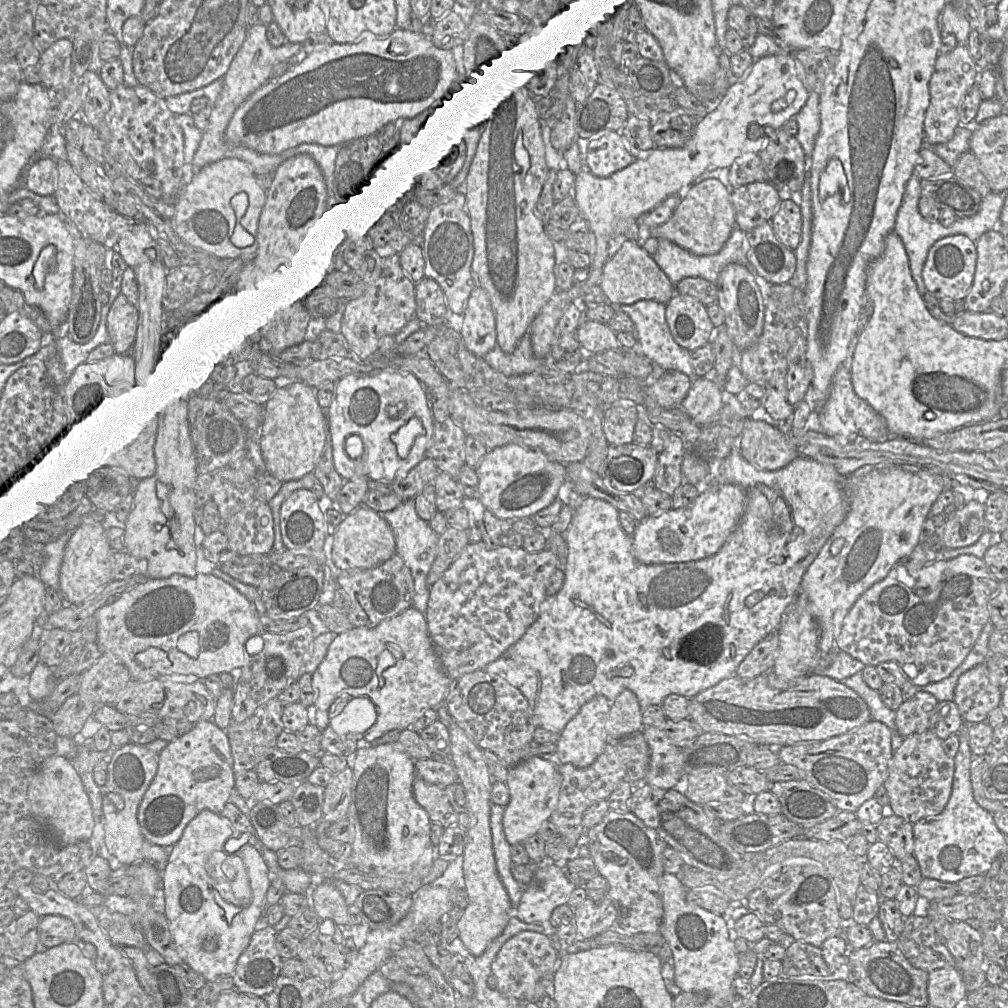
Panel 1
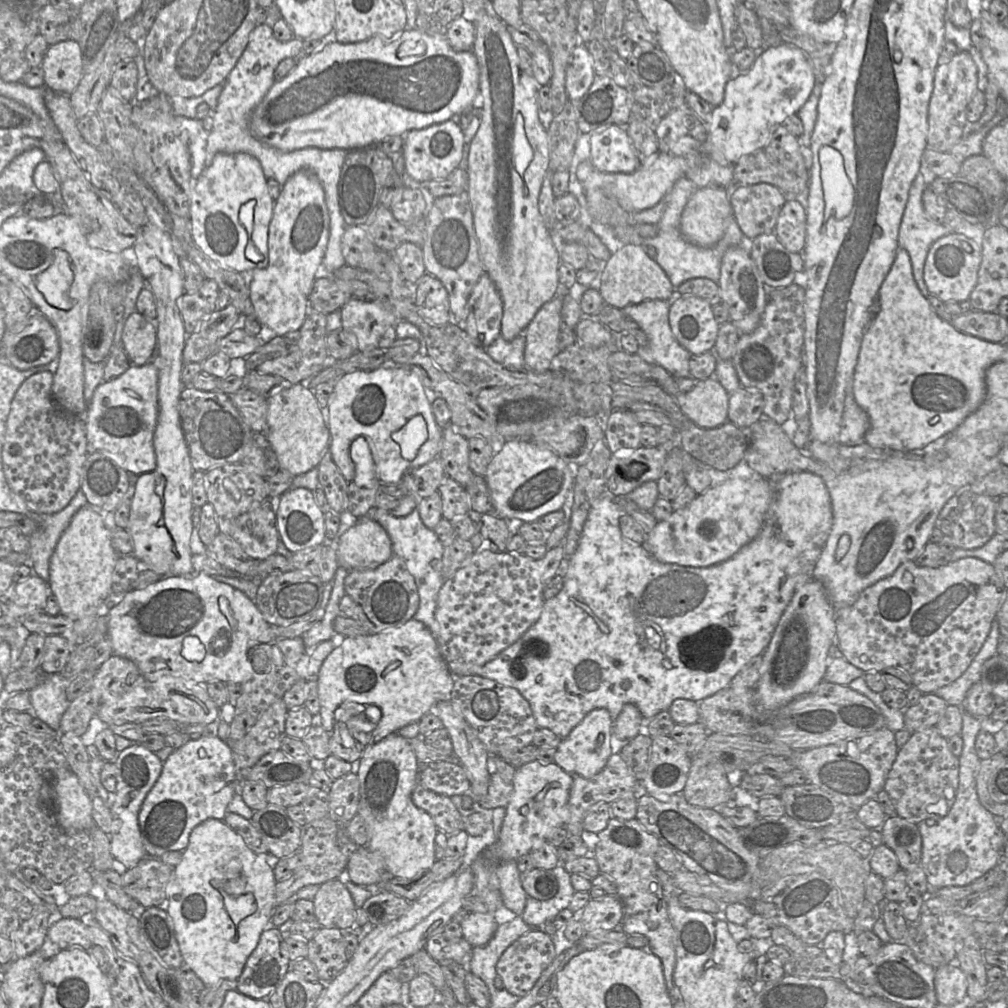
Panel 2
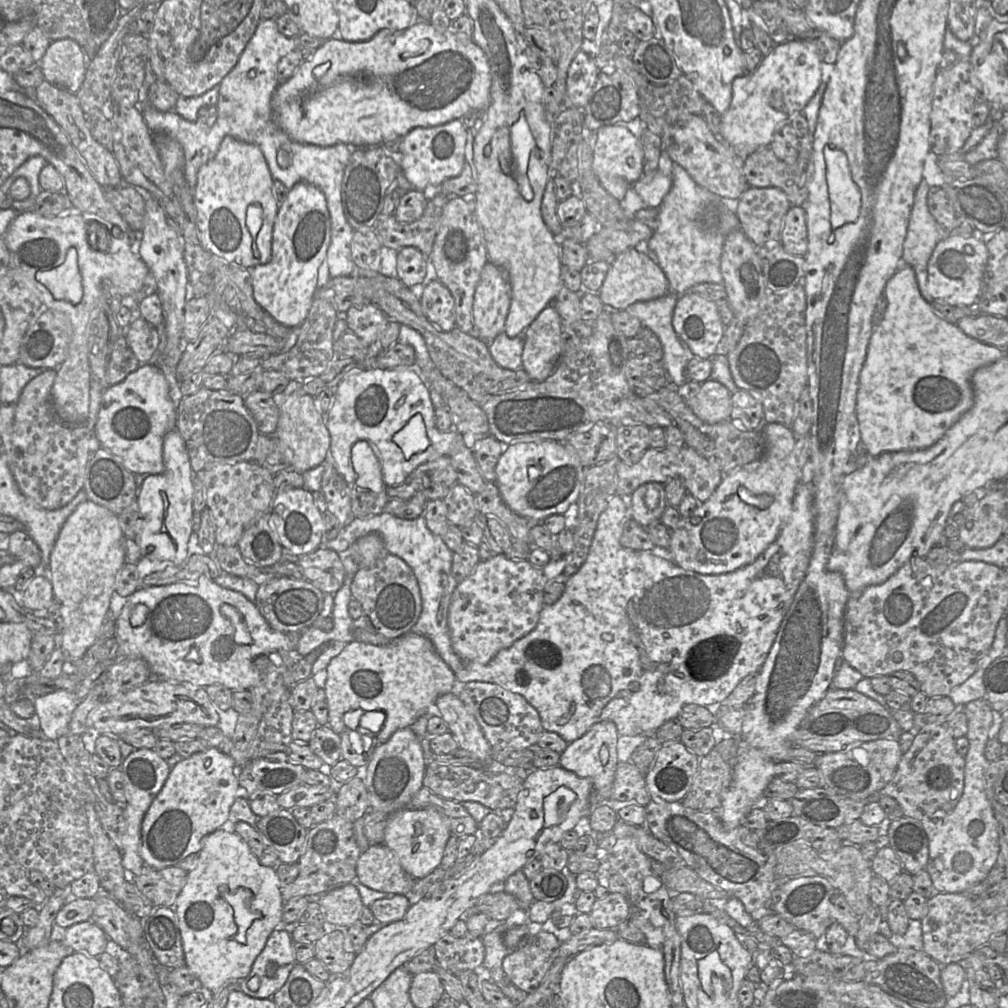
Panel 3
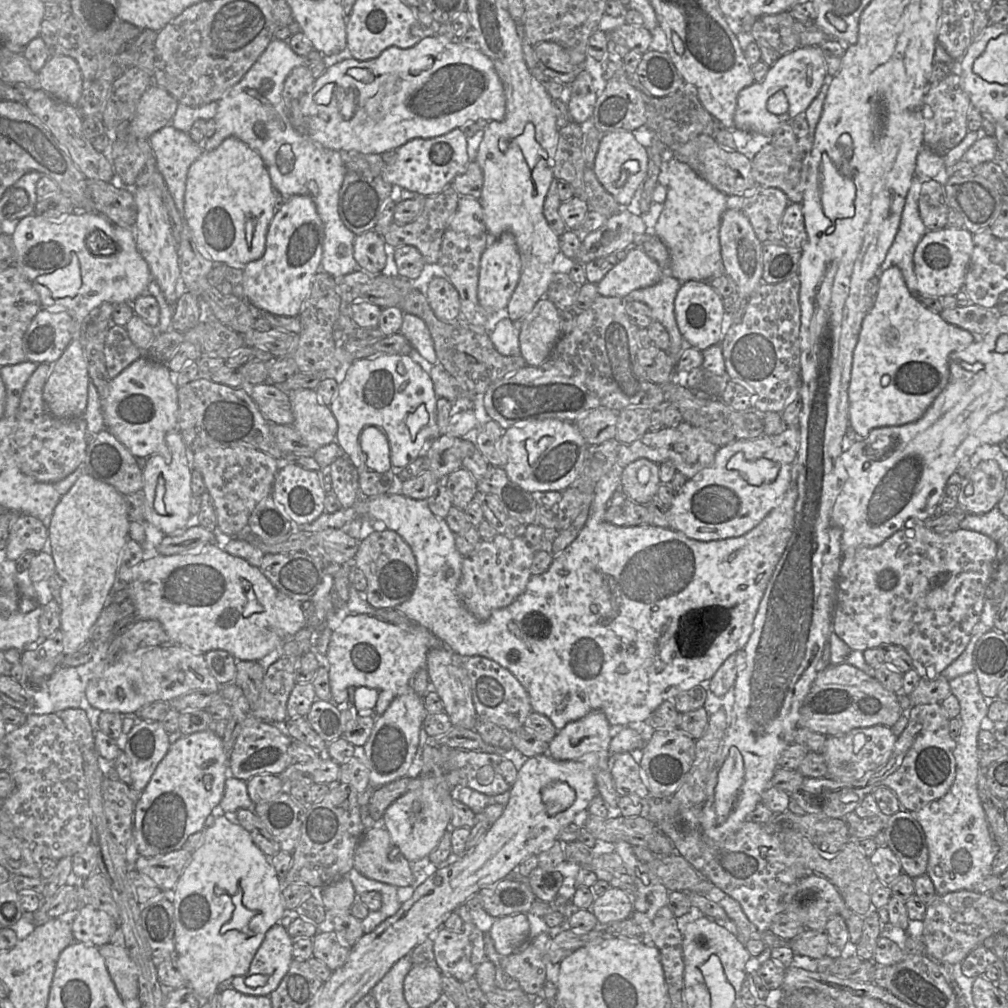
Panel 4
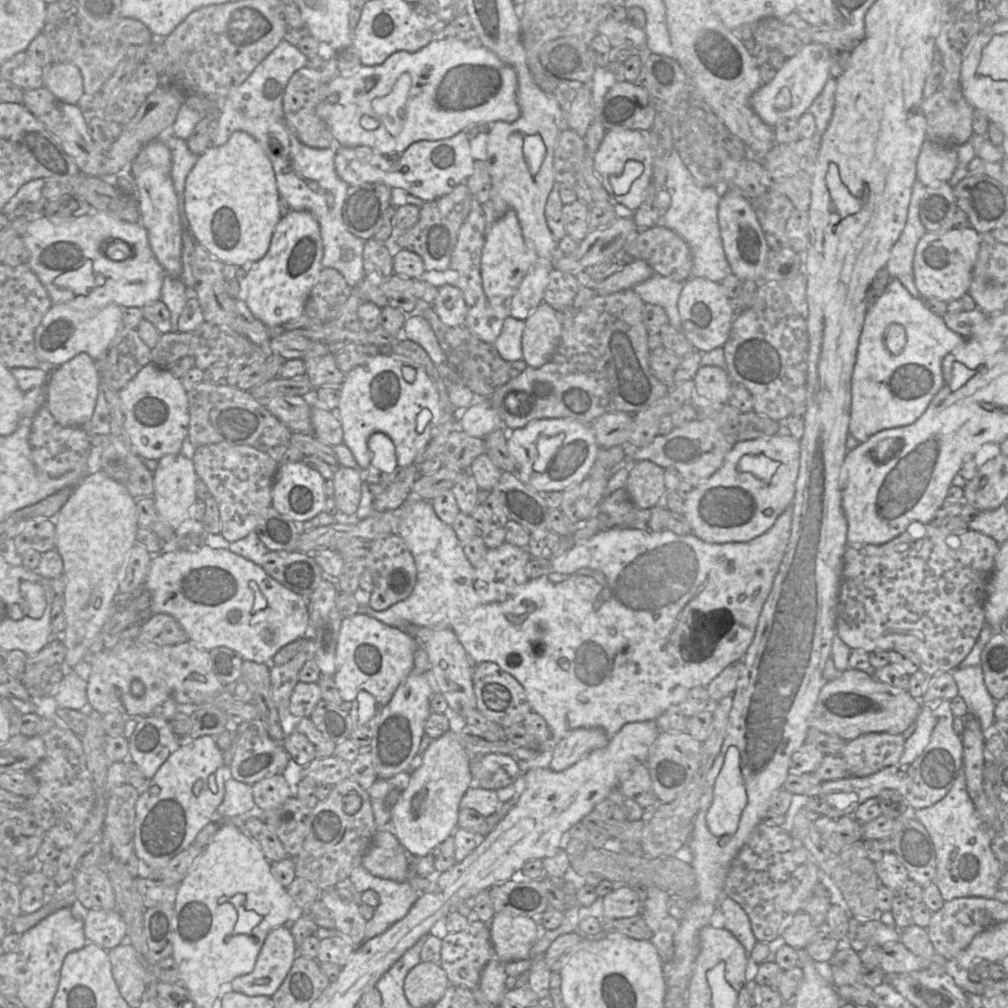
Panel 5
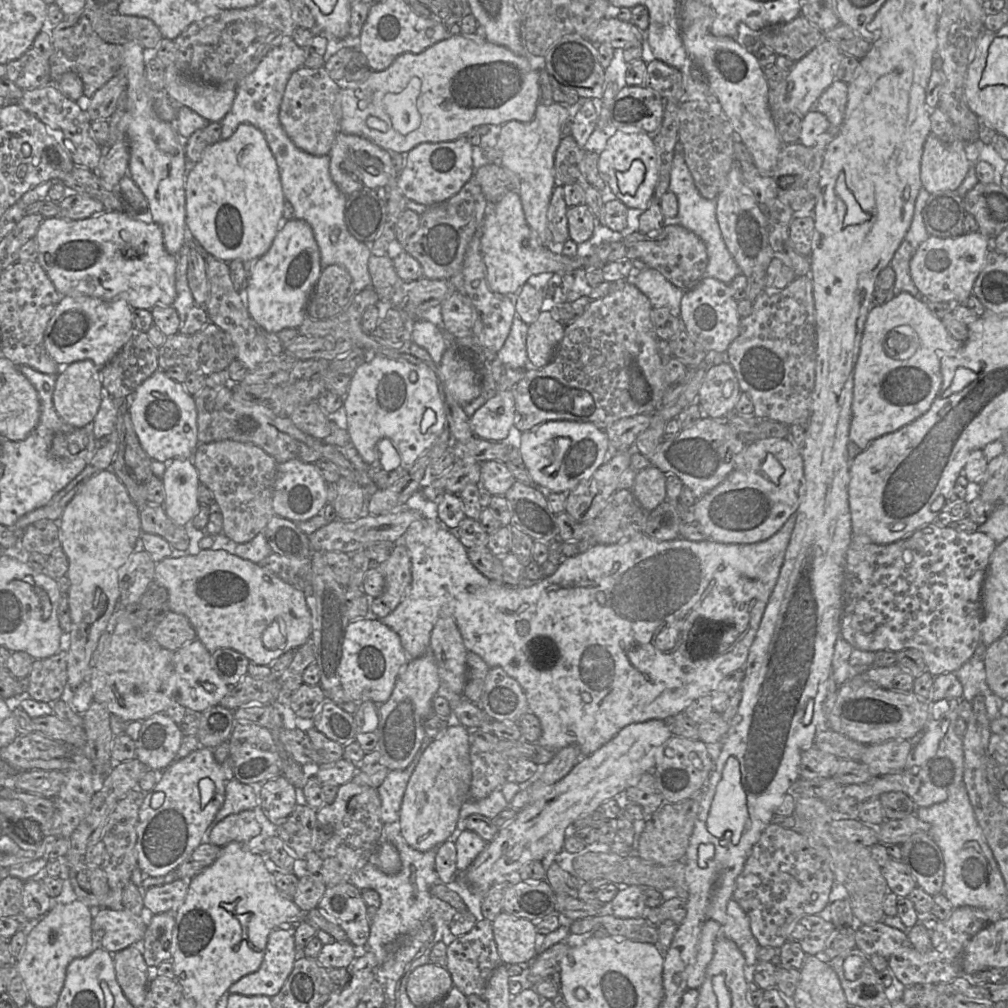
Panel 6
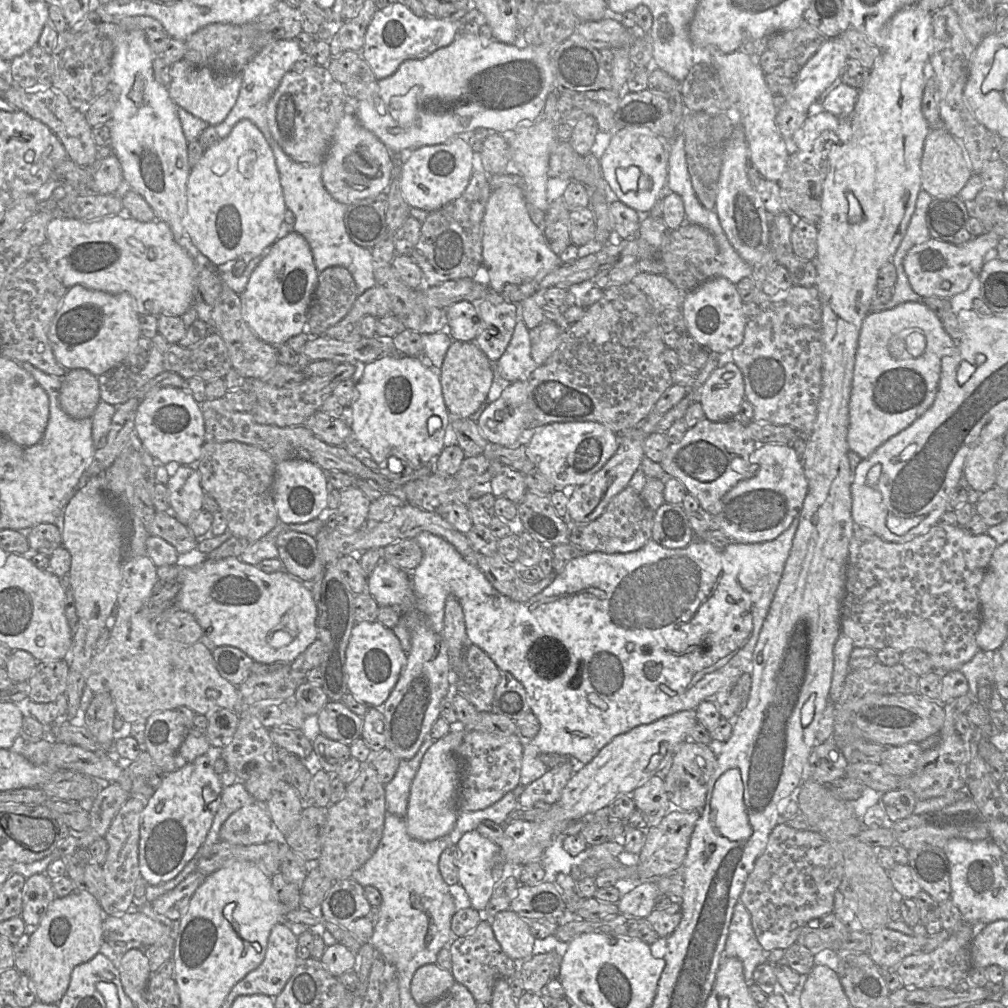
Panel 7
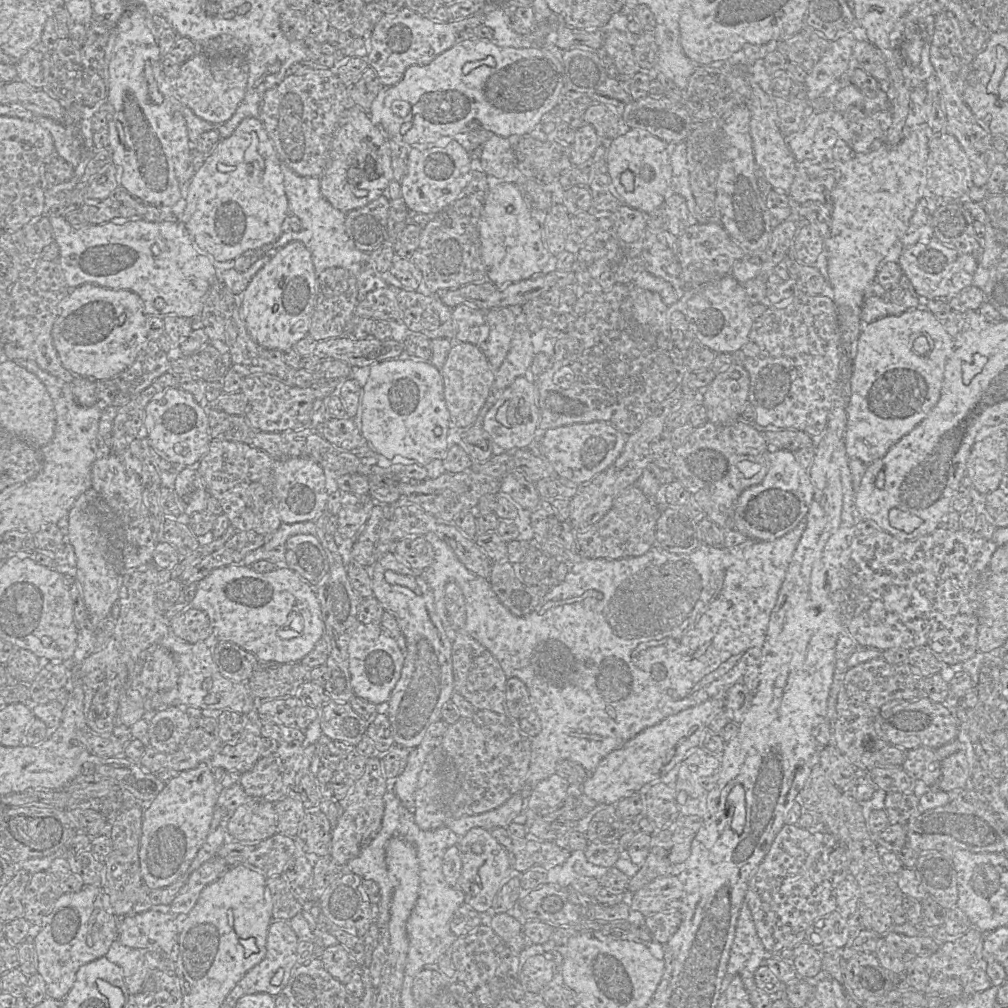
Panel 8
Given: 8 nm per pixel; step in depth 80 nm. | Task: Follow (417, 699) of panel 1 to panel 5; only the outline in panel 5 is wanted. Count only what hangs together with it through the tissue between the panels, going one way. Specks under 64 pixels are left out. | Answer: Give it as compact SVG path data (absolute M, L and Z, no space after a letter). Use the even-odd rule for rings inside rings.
M365 614L344 618L339 632L333 679L342 699L352 702L359 691L371 693L378 708L387 705L401 682L414 668L414 653L418 644L398 628L386 625Z

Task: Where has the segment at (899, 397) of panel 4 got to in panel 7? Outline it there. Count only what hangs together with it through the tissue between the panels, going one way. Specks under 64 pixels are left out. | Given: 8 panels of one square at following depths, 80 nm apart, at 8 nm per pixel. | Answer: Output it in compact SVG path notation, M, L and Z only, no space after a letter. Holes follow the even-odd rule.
M904 302L891 309L870 311L863 320L855 355L849 401L847 433L849 450L865 459L889 438L906 429L923 415L936 398L940 383L942 358L953 352L956 346L957 342L946 332L942 320L924 302ZM906 328L919 329L926 338L926 347L918 357L909 355L905 350L899 358L896 358L889 350L889 343L893 336Z

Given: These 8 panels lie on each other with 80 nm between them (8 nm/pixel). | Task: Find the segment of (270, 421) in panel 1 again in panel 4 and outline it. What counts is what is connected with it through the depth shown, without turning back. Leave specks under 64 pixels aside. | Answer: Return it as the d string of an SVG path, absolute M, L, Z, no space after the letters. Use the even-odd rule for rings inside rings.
M293 390L287 393L294 421L292 427L315 452L336 443L337 421L329 407L323 405L314 390Z

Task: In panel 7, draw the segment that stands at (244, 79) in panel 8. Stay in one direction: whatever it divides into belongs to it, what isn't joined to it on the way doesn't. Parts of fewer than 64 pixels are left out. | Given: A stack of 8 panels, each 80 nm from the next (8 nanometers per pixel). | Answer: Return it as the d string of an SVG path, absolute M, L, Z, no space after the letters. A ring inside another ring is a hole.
M183 59L170 65L170 84L167 87L174 103L209 125L221 123L234 106L241 87L241 71L215 73L206 67L199 67Z

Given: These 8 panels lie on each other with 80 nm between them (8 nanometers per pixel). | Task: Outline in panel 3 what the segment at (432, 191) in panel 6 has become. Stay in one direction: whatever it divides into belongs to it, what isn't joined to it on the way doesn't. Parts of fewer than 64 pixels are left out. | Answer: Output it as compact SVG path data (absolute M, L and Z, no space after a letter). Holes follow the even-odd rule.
M459 119L439 126L414 128L401 139L399 167L413 187L429 198L432 189L438 189L445 180L461 173L465 163L466 140L467 130Z

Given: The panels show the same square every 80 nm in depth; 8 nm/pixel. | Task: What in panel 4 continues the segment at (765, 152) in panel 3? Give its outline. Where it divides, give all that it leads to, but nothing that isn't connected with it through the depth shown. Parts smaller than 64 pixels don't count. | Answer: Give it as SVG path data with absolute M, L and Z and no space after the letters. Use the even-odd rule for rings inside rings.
M814 134L799 137L790 147L775 147L768 143L755 155L751 155L752 175L757 187L773 187L782 190L790 203L802 204L809 177L810 157Z

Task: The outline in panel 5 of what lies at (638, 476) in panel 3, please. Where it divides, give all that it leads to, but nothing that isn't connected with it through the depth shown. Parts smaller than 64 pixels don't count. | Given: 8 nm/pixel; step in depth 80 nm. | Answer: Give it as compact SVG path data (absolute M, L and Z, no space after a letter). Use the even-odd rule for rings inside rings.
M697 418L681 426L674 427L667 435L656 435L653 441L642 448L631 448L627 445L627 460L632 462L651 461L663 469L672 468L693 488L706 481L723 464L732 443L721 430L710 420Z

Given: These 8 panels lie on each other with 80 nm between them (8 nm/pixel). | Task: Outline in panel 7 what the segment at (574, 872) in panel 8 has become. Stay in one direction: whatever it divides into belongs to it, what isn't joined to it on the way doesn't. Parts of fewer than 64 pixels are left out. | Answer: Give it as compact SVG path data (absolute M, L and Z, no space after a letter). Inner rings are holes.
M554 840L551 846L546 848L541 857L540 863L545 870L545 881L554 883L559 873L571 875L574 865L581 865L588 858L592 857L596 846L588 846L576 856L571 856L563 847L563 840Z

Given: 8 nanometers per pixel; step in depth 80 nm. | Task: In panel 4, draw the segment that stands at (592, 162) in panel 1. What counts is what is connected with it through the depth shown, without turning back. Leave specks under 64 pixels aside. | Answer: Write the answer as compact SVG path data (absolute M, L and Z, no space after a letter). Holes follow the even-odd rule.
M616 130L602 135L594 159L593 170L598 181L620 206L628 206L648 170L648 151L631 131Z

